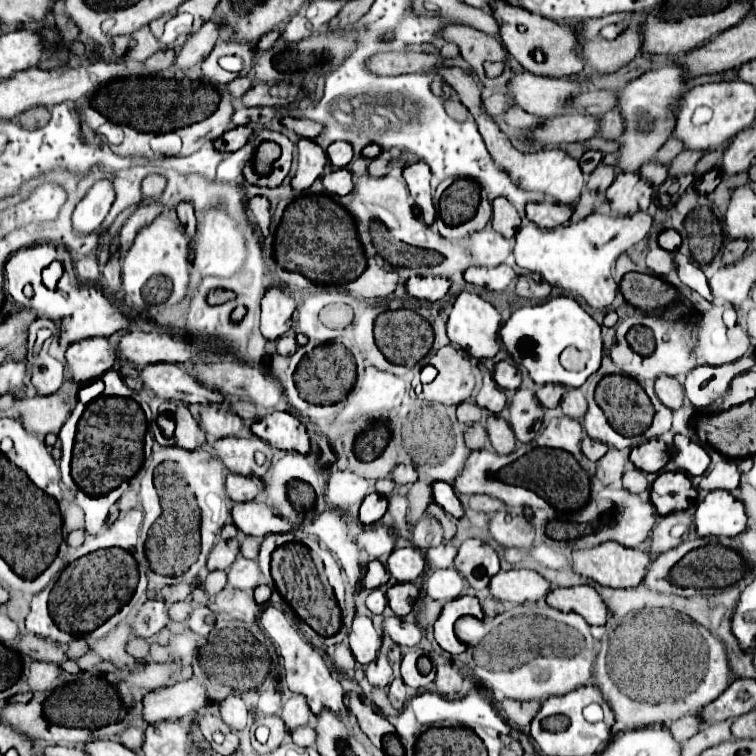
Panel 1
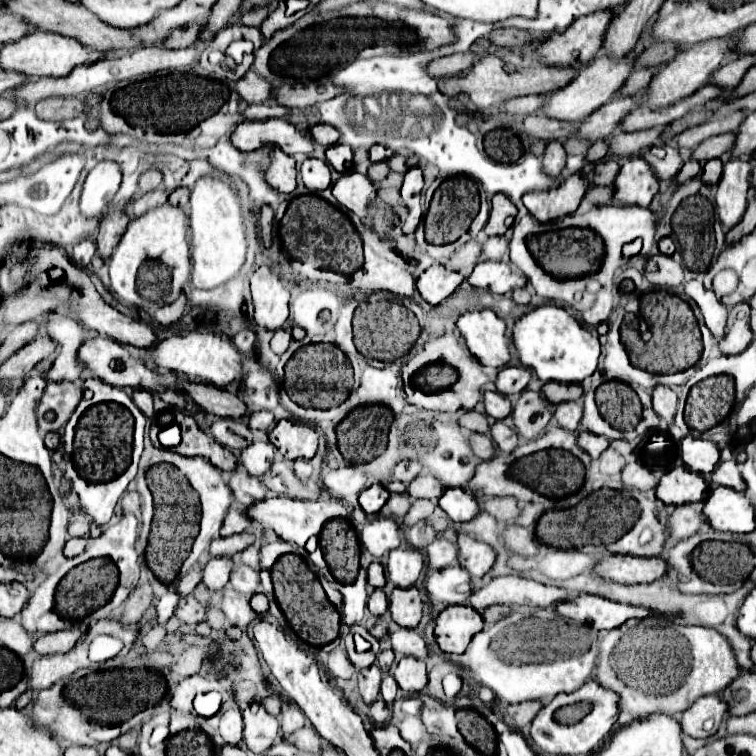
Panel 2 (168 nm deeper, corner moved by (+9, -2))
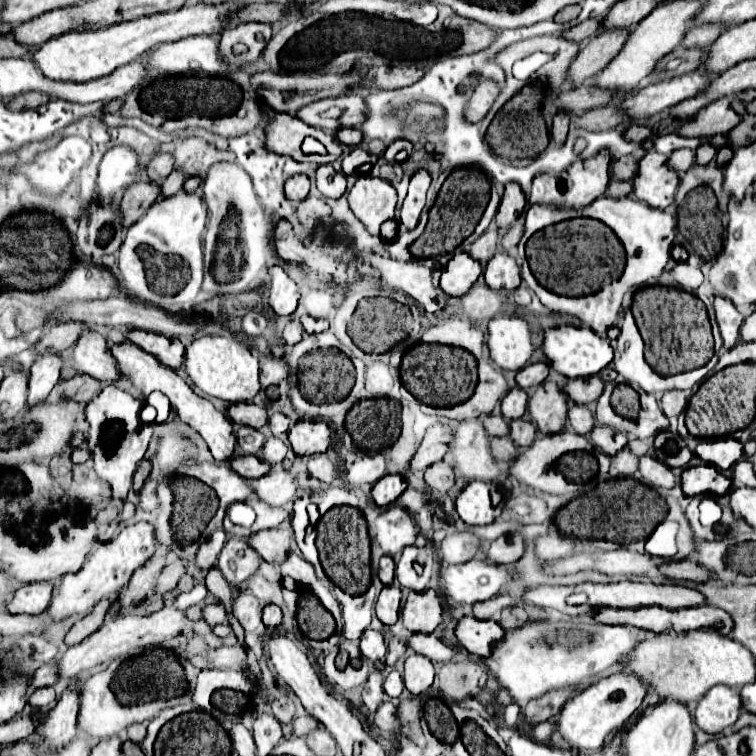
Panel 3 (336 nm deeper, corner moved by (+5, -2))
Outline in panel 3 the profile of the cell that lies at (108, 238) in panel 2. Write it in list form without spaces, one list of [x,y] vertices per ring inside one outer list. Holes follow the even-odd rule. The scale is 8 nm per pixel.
[[[155,183],[129,185],[125,189],[125,195],[123,195],[121,205],[119,205],[119,211],[123,215],[123,223],[127,227],[133,225],[151,207],[151,203],[159,197],[159,193],[161,193],[161,189]]]

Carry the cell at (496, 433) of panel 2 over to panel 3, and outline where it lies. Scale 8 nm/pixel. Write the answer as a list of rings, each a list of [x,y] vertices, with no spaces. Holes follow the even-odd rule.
[[[513,419],[511,421],[511,433],[509,435],[517,443],[519,449],[525,449],[535,439],[535,425],[529,423],[527,419]]]

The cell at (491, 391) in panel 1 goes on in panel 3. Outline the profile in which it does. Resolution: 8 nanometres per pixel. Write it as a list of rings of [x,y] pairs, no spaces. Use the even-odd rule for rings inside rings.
[[[519,387],[511,389],[501,401],[503,417],[505,419],[519,419],[519,417],[523,417],[523,413],[527,409],[527,399],[529,399],[529,395],[527,395],[525,389],[519,389]]]

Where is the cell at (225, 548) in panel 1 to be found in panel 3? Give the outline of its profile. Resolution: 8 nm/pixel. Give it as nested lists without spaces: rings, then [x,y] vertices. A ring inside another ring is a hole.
[[[291,517],[283,520],[289,520],[288,531],[280,528],[265,529],[265,531],[259,531],[257,535],[253,535],[253,537],[249,539],[249,543],[253,543],[253,549],[255,549],[267,563],[276,562],[280,564],[291,551],[291,542],[294,540],[290,521]]]

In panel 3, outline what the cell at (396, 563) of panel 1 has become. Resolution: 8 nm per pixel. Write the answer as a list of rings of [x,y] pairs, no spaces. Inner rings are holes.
[[[405,547],[395,567],[397,581],[413,591],[425,591],[435,569],[431,547]]]

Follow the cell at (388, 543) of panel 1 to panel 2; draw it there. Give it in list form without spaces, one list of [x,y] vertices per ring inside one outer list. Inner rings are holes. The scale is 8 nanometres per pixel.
[[[375,519],[371,521],[373,527],[365,527],[359,533],[359,541],[371,555],[385,555],[391,549],[399,547],[401,543],[401,531],[399,525],[393,519]],[[389,523],[389,525],[385,525]],[[377,525],[377,527],[375,527]]]

